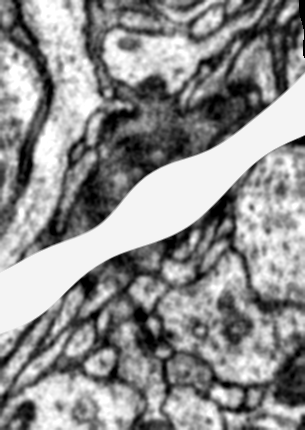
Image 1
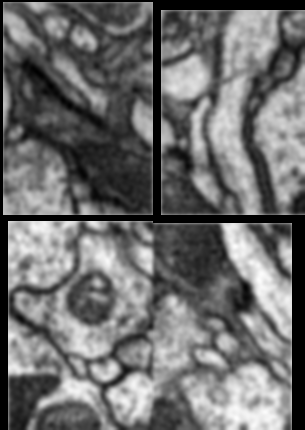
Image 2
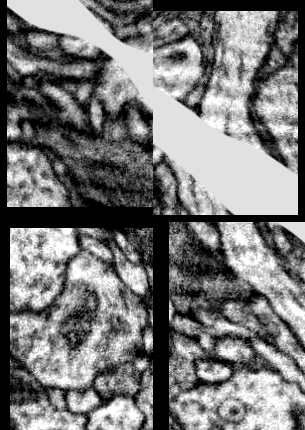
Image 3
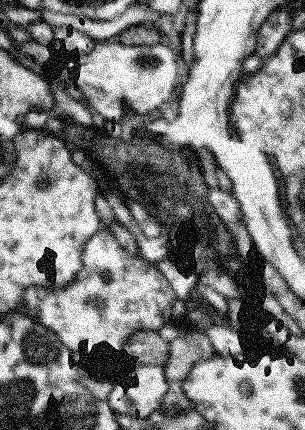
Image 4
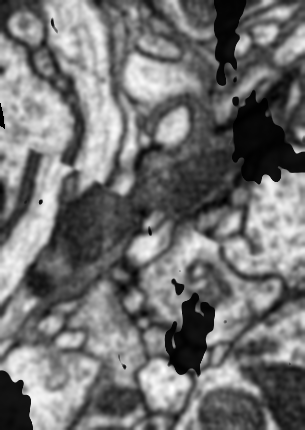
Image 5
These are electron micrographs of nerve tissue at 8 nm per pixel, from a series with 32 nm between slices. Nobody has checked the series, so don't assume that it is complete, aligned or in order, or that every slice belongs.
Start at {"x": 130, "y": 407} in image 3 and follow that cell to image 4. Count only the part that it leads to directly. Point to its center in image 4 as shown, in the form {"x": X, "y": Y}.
{"x": 138, "y": 393}

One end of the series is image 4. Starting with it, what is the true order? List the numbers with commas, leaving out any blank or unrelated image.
4, 1, 3, 5, 2

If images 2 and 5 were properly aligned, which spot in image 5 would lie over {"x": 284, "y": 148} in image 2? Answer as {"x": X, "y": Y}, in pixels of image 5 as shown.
{"x": 43, "y": 146}

